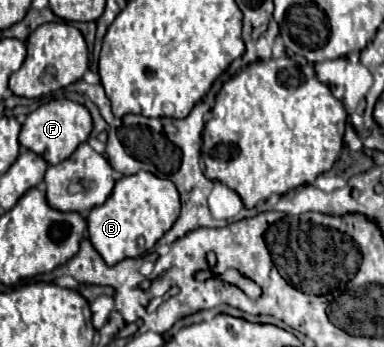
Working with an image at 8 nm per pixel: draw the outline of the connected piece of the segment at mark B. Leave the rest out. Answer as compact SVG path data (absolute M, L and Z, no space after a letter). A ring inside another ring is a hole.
M139 171L135 175L121 177L115 183L109 201L105 201L105 205L99 205L97 209L91 209L87 217L89 239L97 253L103 257L103 261L107 265L115 265L121 259L139 257L141 251L151 249L177 221L179 211L181 203L177 187L169 179L159 179L153 173ZM139 237L145 239L143 249L139 249L137 245Z

